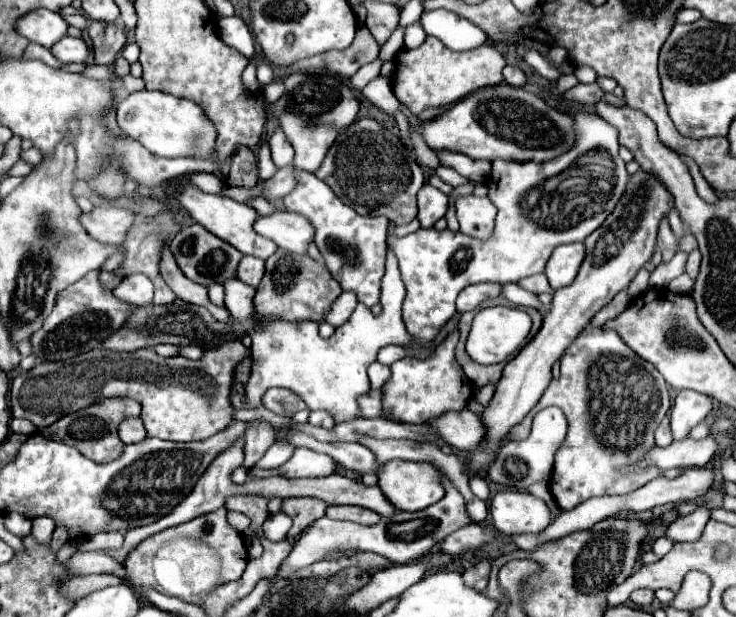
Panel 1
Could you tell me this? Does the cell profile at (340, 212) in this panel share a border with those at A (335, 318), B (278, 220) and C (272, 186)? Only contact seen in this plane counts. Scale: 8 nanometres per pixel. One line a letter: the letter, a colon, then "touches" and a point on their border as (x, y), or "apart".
A: touches (352, 292)
B: touches (303, 216)
C: touches (294, 185)

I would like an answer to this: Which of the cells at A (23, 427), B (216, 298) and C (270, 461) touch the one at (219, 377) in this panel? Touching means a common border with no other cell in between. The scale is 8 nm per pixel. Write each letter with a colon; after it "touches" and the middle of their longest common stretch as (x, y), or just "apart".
A: touches (27, 420)
B: apart
C: apart

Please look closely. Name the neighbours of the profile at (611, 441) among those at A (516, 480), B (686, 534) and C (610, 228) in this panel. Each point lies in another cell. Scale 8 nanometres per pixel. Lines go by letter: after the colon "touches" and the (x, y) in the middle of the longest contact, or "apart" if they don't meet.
A: touches (530, 430)
B: apart
C: touches (530, 410)

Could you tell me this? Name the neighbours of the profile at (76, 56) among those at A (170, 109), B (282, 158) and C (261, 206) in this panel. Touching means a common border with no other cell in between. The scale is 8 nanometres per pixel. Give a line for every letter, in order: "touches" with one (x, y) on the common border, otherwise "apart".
A: apart
B: apart
C: apart

